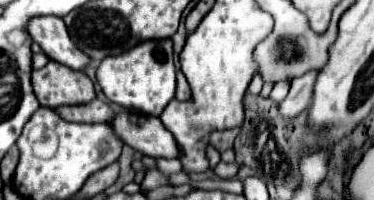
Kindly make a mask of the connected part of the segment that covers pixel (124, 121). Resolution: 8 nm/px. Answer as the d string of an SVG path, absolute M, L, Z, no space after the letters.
M120 112L110 122L114 132L134 150L152 158L180 158L182 148L162 126L160 118L138 112Z

